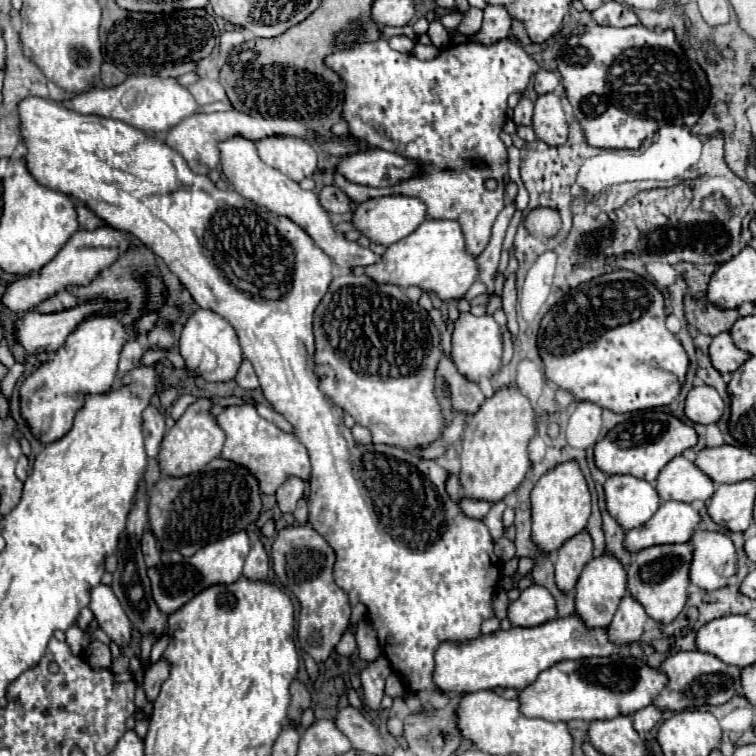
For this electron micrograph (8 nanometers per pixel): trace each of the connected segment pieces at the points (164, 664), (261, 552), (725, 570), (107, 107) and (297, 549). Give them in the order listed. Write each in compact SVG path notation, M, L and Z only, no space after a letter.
M160 658L158 662L154 662L146 676L144 676L144 690L146 690L146 696L148 700L154 700L160 692L160 686L162 682L166 682L170 676L170 662L166 658Z
M256 542L250 548L250 554L244 560L244 570L242 576L248 580L266 580L270 570L270 562L268 562L268 554L262 546L262 542Z
M696 530L690 544L694 546L690 582L704 590L718 590L736 574L734 542L722 532Z
M130 76L124 84L114 88L90 88L88 92L82 92L72 100L72 104L62 104L70 110L76 110L80 114L98 114L104 118L116 118L122 120L138 130L152 132L152 134L164 134L170 128L174 128L180 120L188 118L190 114L204 110L214 112L218 106L206 106L198 108L192 94L180 86L174 78L156 78L156 76Z
M286 526L276 534L272 544L272 568L284 588L288 588L300 602L298 640L300 646L316 660L324 662L334 646L340 642L348 626L350 604L346 594L336 586L332 568L336 554L330 544L312 526Z

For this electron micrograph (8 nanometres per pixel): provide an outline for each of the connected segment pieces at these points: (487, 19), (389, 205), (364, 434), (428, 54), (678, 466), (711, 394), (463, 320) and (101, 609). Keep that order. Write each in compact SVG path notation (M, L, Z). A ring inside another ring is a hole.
M486 6L482 28L468 40L484 40L484 44L488 44L488 40L502 40L510 36L510 26L512 16L504 6Z
M384 196L384 198L372 198L358 206L354 214L354 226L362 230L372 242L390 246L408 234L412 234L424 220L428 218L428 208L420 198L410 196Z
M354 424L352 426L352 436L354 436L356 444L368 444L368 442L372 442L370 430L366 426L360 426L360 424Z
M416 42L414 50L412 50L412 54L414 54L416 58L420 58L420 60L430 60L430 58L434 58L438 52L440 52L440 50L438 50L436 46L424 46L424 44L420 44L420 42Z
M672 458L656 480L656 490L662 500L678 502L708 502L716 492L716 484L688 458Z
M696 386L686 398L686 416L696 424L716 424L724 414L724 400L712 386Z
M462 312L454 322L452 332L452 360L458 366L460 374L478 382L482 376L490 378L498 372L502 364L502 340L500 340L500 326L492 314L484 314L482 318L472 316L470 312Z
M98 584L96 588L92 588L88 608L92 610L94 618L98 620L98 626L118 646L124 646L130 642L130 620L128 620L126 612L122 610L122 606L110 586Z

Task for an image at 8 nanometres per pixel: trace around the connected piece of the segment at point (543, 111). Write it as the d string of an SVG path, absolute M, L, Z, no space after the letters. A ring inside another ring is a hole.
M556 92L538 96L534 104L532 128L550 146L560 146L568 138L568 122L562 106L562 98Z

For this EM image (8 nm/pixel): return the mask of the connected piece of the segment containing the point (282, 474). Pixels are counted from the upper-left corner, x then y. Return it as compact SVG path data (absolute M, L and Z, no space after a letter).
M252 404L230 406L216 420L220 428L226 432L222 456L228 460L236 460L236 464L244 464L244 468L248 468L250 472L256 472L256 478L260 480L260 490L264 494L274 494L292 476L308 480L310 460L306 448L296 440L294 434L284 432L276 424L258 416Z

